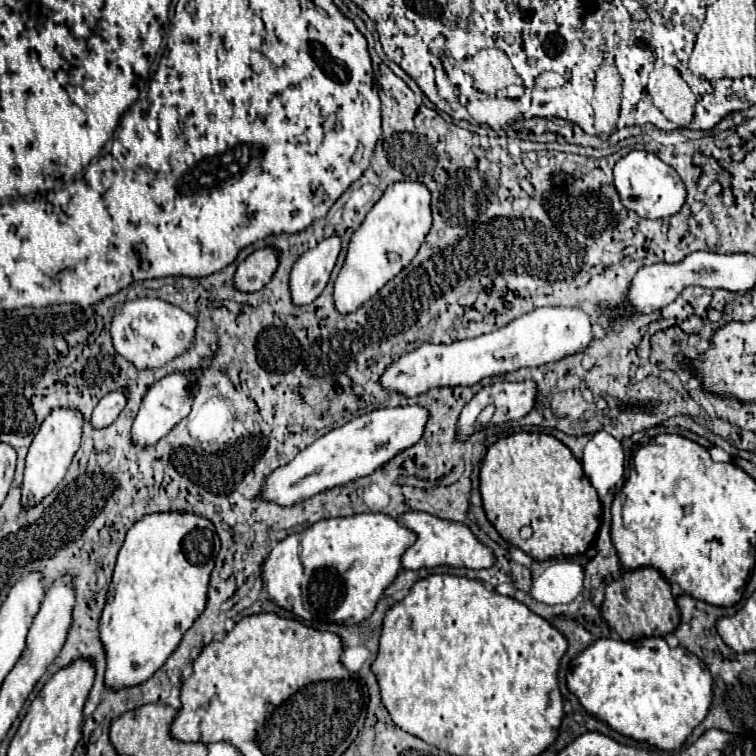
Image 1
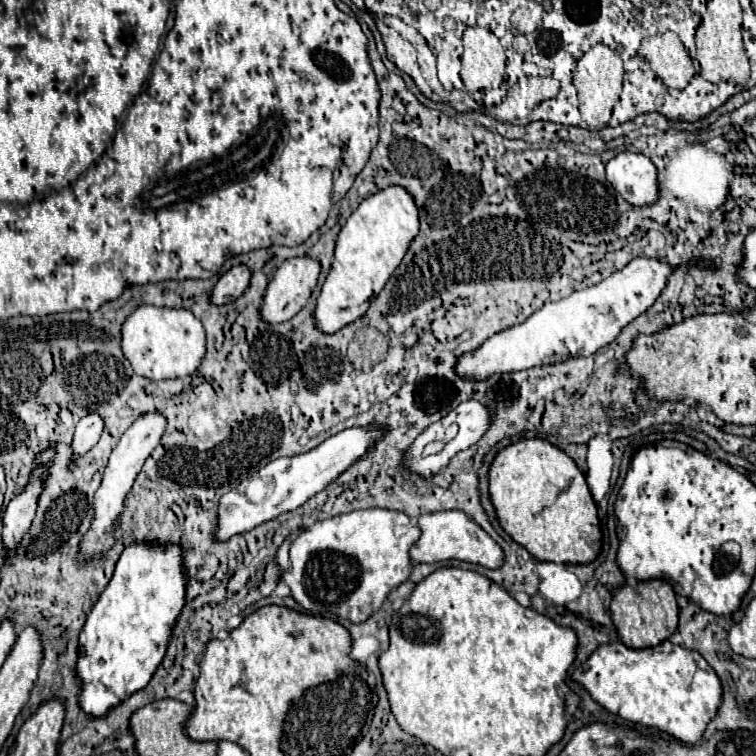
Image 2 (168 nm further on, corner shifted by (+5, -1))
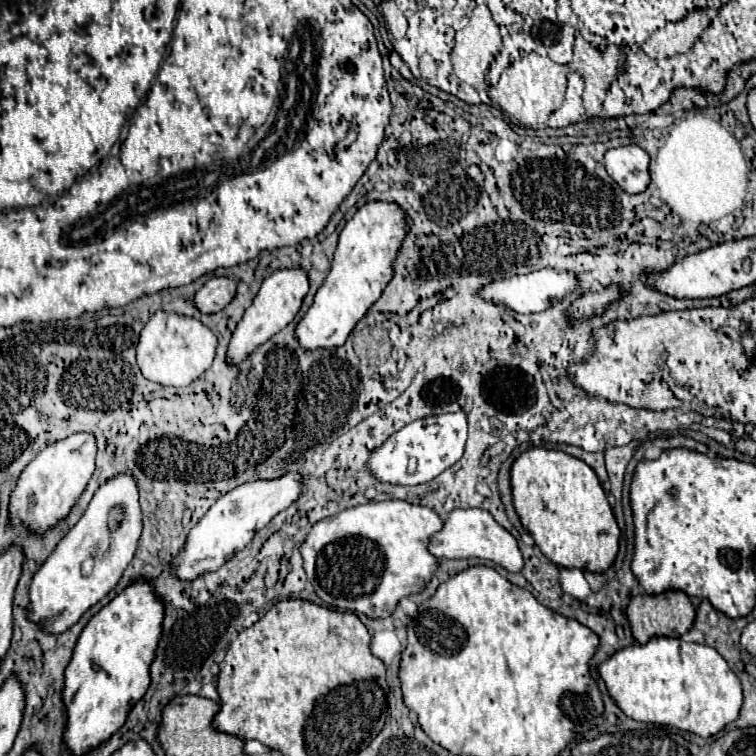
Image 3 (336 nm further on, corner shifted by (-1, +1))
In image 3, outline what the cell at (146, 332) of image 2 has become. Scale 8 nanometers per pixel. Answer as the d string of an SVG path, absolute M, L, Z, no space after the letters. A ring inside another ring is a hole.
M155 311L145 323L139 343L137 343L137 365L145 379L185 387L195 381L205 369L211 367L217 347L217 337L195 317L183 317L177 313Z

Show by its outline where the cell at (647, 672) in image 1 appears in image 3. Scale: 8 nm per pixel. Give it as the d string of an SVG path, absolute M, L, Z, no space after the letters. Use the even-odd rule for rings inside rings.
M653 637L645 645L633 643L631 647L615 651L607 661L599 665L597 671L605 681L609 697L627 717L643 723L671 725L681 731L695 733L699 737L717 735L727 723L737 719L739 709L743 705L739 679L729 669L727 661L713 647L703 643L685 643L681 639L671 637Z

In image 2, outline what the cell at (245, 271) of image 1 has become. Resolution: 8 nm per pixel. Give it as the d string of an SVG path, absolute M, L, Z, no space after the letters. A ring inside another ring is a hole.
M245 265L231 267L225 275L221 275L221 279L211 289L209 301L213 305L225 305L225 303L235 301L247 289L249 279L251 279L251 271Z

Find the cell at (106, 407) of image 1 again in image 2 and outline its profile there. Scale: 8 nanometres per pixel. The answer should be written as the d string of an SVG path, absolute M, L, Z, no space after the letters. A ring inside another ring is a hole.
M89 413L77 423L73 443L71 443L73 461L85 455L97 443L97 439L101 437L101 431L103 431L103 419L97 413Z

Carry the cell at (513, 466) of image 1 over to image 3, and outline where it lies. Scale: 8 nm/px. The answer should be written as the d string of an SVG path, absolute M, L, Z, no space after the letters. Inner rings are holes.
M531 447L511 465L511 493L523 527L551 563L597 573L611 567L619 549L619 527L587 463L557 449Z

